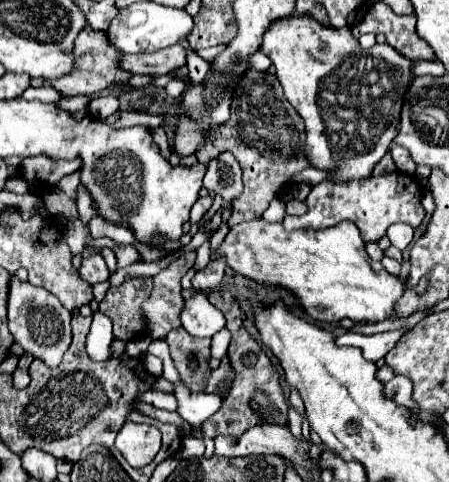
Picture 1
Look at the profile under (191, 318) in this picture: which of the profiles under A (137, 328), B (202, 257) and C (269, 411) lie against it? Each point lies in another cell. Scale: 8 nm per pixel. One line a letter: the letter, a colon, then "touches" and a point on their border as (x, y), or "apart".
A: apart
B: apart
C: touches (216, 308)

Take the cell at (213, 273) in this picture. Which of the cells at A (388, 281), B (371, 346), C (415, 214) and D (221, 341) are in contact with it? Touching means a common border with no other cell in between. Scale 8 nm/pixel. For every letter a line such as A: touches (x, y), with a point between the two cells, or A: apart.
A: touches (224, 259)
B: apart
C: apart
D: apart

